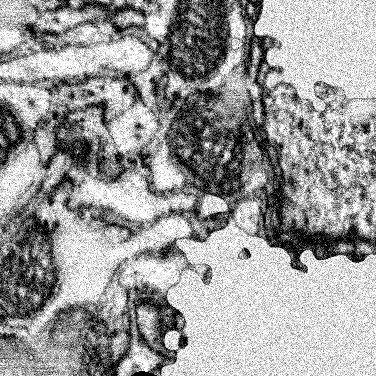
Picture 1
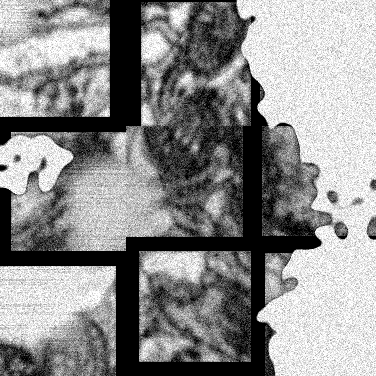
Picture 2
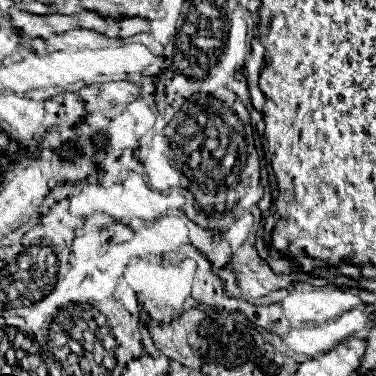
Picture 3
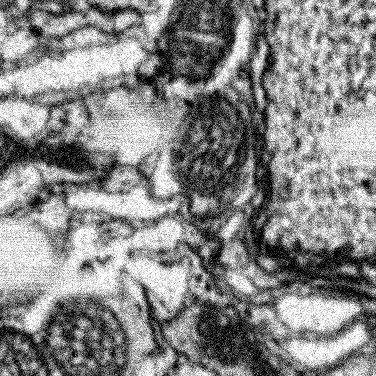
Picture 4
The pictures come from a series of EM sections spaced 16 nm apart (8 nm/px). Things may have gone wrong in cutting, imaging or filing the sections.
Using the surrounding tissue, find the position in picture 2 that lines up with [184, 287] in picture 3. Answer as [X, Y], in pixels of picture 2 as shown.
[199, 264]

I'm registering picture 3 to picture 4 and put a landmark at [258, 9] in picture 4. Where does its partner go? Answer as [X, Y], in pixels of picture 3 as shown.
[252, 13]

